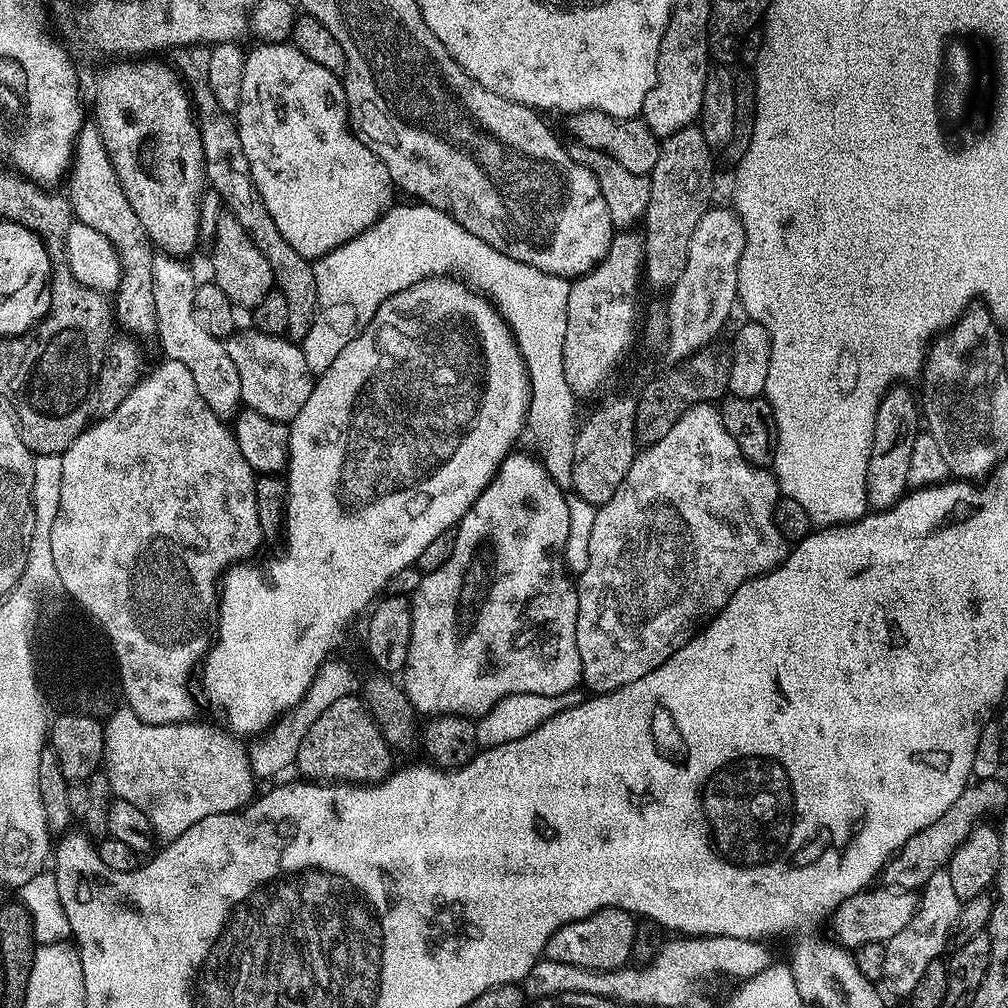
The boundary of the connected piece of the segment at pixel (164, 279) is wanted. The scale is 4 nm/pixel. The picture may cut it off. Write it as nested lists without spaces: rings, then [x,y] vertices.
[[[167,254],[154,255],[154,310],[156,311],[156,336],[160,340],[160,348],[165,353],[167,359],[174,362],[182,362],[190,374],[194,374],[194,386],[198,386],[198,394],[206,401],[206,406],[218,414],[218,418],[225,422],[231,421],[236,413],[241,411],[242,385],[238,383],[238,370],[234,362],[230,359],[230,354],[226,354],[224,340],[219,336],[210,334],[206,330],[203,319],[198,315],[196,303],[197,277],[192,277],[192,272],[187,268],[183,259]]]

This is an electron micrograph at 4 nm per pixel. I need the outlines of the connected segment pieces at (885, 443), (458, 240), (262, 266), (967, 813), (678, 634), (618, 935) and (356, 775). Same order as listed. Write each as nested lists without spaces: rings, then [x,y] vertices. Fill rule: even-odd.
[[[893,386],[878,406],[874,422],[872,453],[866,470],[866,498],[869,509],[885,512],[895,506],[909,491],[907,472],[910,471],[910,450],[916,433],[921,431],[922,416],[918,411],[918,396],[908,386]]]
[[[419,202],[397,203],[372,224],[362,234],[358,234],[350,242],[330,250],[313,263],[314,282],[316,283],[316,317],[310,326],[310,334],[302,342],[306,354],[306,366],[310,366],[313,374],[324,372],[334,358],[345,346],[357,336],[372,320],[380,303],[387,296],[409,288],[419,280],[432,275],[456,273],[461,277],[480,280],[481,289],[486,291],[501,310],[501,315],[509,324],[516,344],[524,355],[528,367],[530,383],[530,399],[528,402],[527,431],[532,431],[534,439],[542,448],[542,463],[546,474],[554,478],[559,488],[571,489],[574,478],[574,442],[578,431],[576,420],[576,404],[578,398],[570,390],[566,382],[566,370],[562,370],[562,342],[566,338],[566,302],[572,289],[571,283],[563,276],[547,276],[534,266],[526,266],[526,262],[518,262],[482,242],[470,230],[466,230],[453,216],[447,216],[442,210],[431,208],[429,204]]]
[[[221,211],[216,225],[212,228],[212,276],[211,279],[230,298],[230,302],[237,309],[250,310],[266,298],[268,292],[273,291],[272,271],[266,258],[262,258],[262,250],[250,242],[250,234],[242,230],[238,218],[230,211]]]
[[[995,779],[973,783],[964,789],[964,793],[938,818],[938,822],[930,822],[926,830],[918,830],[914,838],[910,838],[899,852],[892,857],[884,866],[882,880],[885,885],[905,890],[920,890],[928,883],[928,879],[941,871],[947,865],[948,860],[966,842],[968,835],[972,833],[973,827],[981,823],[980,820],[987,812],[992,812],[995,808],[1000,808],[1004,804],[1004,788]]]
[[[715,403],[690,406],[676,417],[670,430],[663,432],[652,444],[641,447],[626,478],[622,478],[618,490],[614,490],[614,498],[610,498],[610,502],[599,505],[596,509],[594,530],[590,530],[586,570],[579,573],[575,581],[578,598],[576,641],[578,658],[582,658],[583,687],[592,694],[607,694],[630,682],[638,682],[638,678],[662,666],[666,658],[670,658],[687,640],[692,639],[694,635],[692,623],[696,623],[696,626],[703,625],[709,617],[724,607],[724,603],[731,598],[734,590],[738,590],[738,586],[772,571],[783,562],[790,551],[790,544],[780,533],[772,517],[772,511],[780,497],[780,488],[776,484],[775,475],[768,468],[757,468],[755,464],[749,462],[742,454],[742,450],[738,450],[738,442],[734,442],[734,438],[726,434],[726,426],[722,426],[720,409]]]
[[[602,908],[584,920],[563,924],[544,947],[544,956],[554,962],[566,962],[580,968],[615,970],[629,963],[632,947],[636,944],[636,924],[633,913],[620,908]],[[633,920],[633,921],[632,921]]]
[[[355,695],[338,698],[327,710],[322,710],[322,718],[306,730],[302,746],[294,765],[308,782],[339,782],[367,786],[387,778],[393,771],[393,749],[384,741],[374,718],[368,714],[363,699]]]

